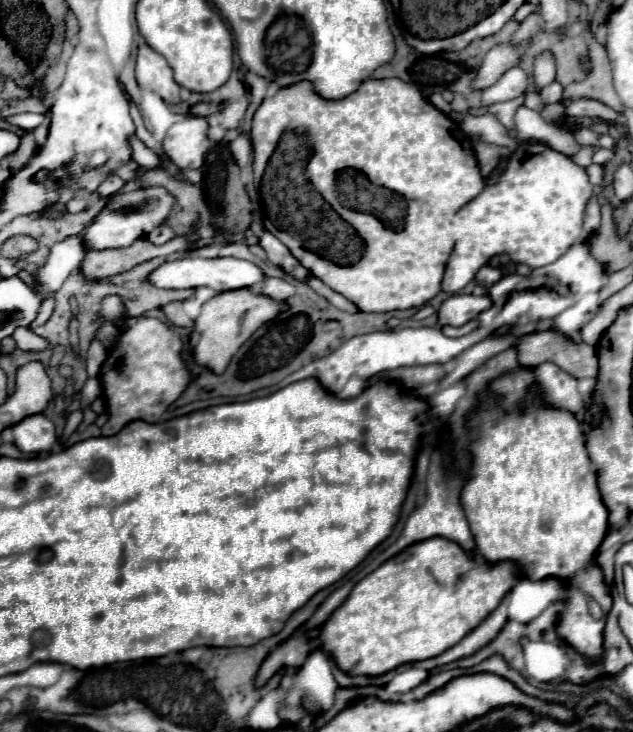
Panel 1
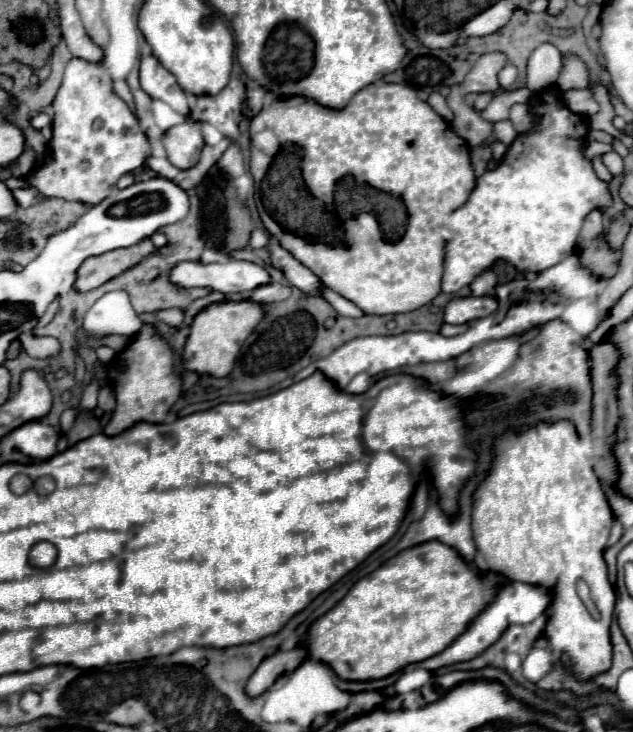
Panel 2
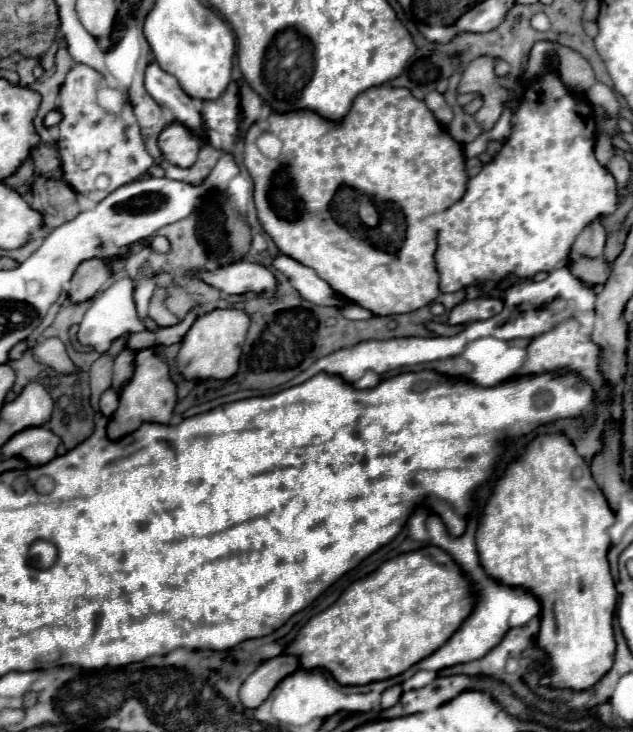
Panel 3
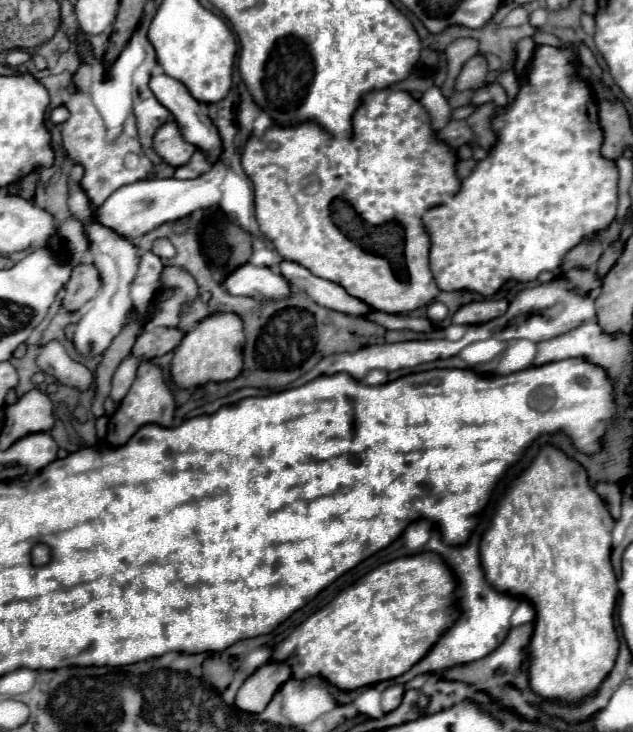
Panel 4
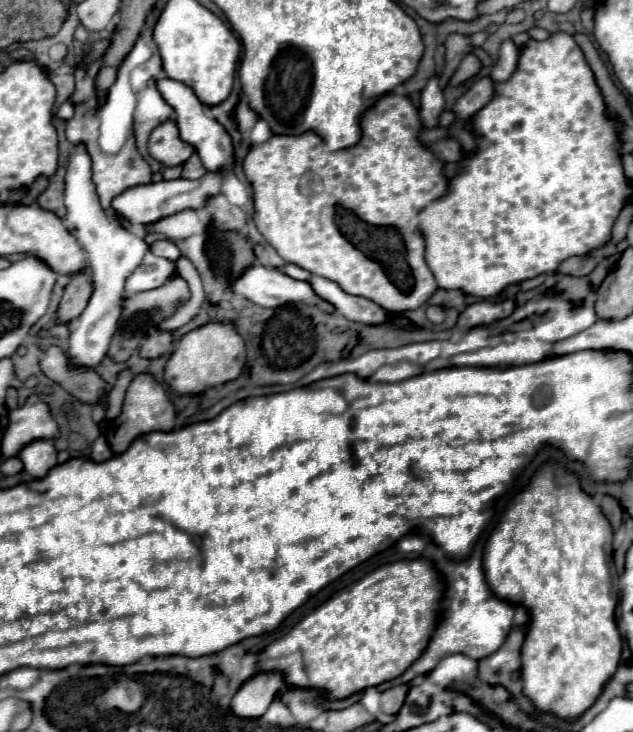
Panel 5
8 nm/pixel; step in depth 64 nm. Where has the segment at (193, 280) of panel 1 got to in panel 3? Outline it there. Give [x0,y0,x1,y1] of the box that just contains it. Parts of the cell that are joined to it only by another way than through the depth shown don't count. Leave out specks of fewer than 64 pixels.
[200,260,278,296]

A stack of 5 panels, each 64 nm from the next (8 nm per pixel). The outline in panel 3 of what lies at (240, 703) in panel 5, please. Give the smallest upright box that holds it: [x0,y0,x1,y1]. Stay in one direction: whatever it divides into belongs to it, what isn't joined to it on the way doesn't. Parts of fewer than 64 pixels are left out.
[240,656,298,708]

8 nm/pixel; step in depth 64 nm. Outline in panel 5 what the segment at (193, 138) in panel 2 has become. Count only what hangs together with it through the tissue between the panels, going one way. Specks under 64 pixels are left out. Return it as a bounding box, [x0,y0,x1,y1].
[148,120,194,166]

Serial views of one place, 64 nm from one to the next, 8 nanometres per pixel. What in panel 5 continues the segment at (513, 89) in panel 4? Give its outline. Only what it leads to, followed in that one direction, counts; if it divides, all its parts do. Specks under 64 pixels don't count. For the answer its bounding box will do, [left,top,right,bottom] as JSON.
[491,40,518,82]

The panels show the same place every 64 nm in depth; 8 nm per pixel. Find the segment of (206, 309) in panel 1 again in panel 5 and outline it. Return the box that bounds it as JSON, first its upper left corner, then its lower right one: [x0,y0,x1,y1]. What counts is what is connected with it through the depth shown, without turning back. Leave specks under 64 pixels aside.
[164,322,246,396]

